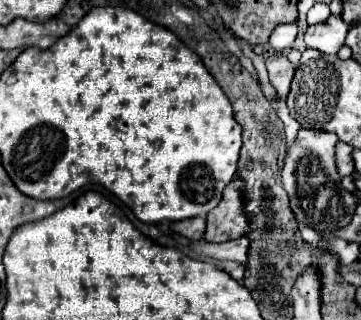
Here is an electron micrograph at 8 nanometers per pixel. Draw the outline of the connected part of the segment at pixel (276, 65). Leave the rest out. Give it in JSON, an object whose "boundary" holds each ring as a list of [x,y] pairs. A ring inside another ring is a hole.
{"boundary":[[[283,52],[271,54],[265,64],[267,64],[267,70],[269,70],[269,82],[273,84],[277,94],[285,100],[287,94],[289,94],[289,84],[291,84],[295,66],[287,60],[287,56]]]}

